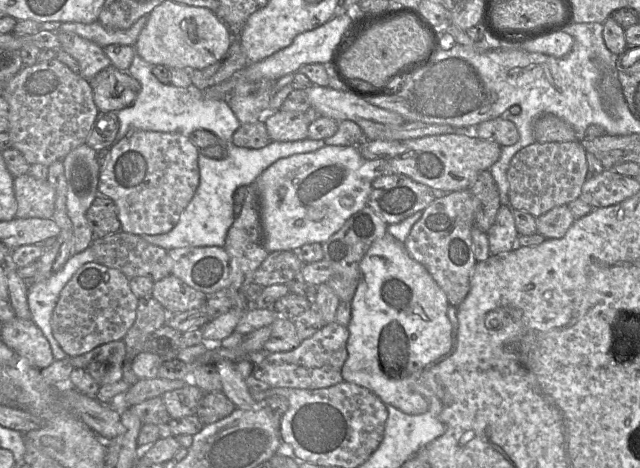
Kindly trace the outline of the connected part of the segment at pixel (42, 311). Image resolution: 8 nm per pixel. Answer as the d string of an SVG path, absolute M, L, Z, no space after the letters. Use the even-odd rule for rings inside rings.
M91 245L84 251L72 254L65 265L50 278L27 284L27 301L31 319L48 340L55 360L64 360L67 355L59 346L51 330L51 316L59 295L73 274L85 263L95 261Z

